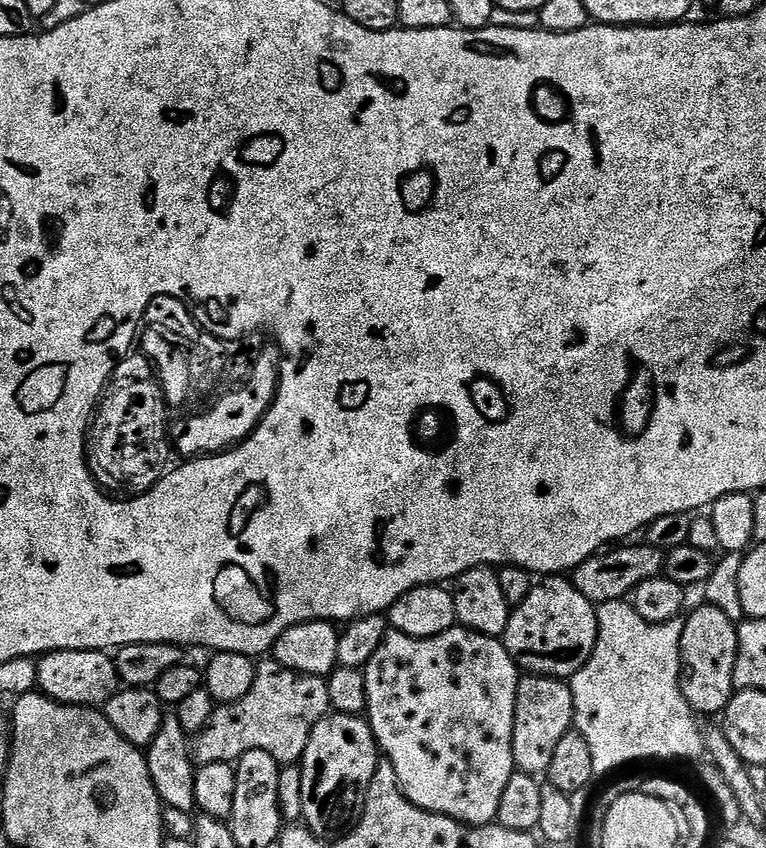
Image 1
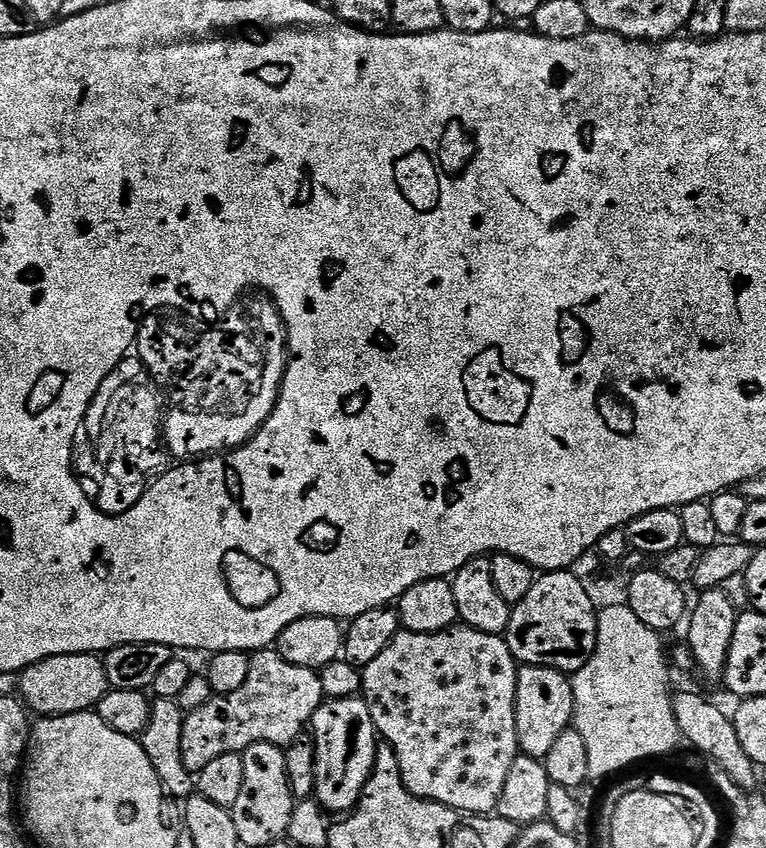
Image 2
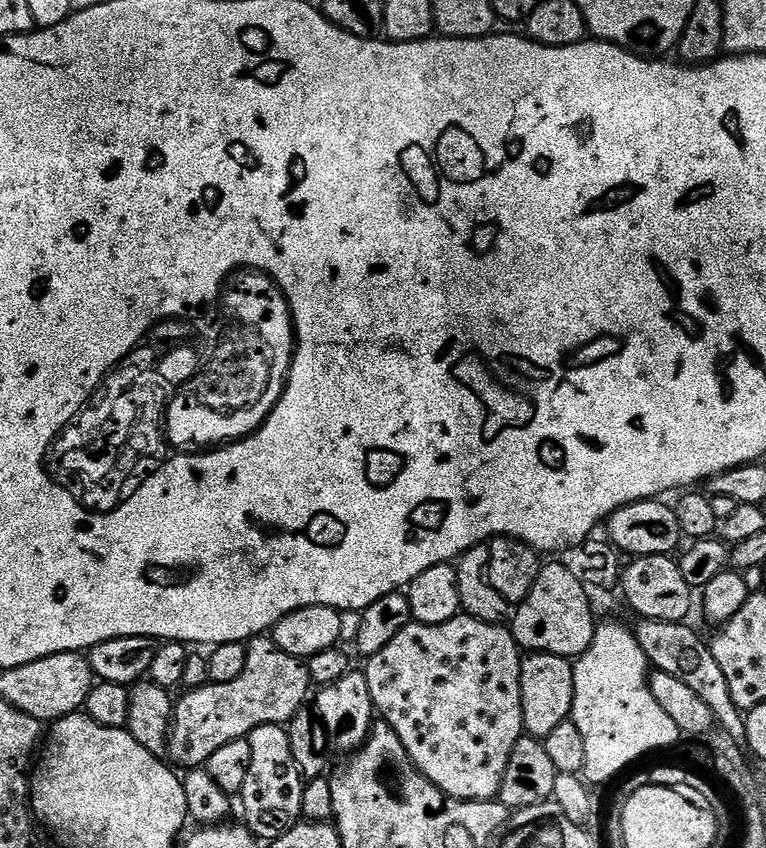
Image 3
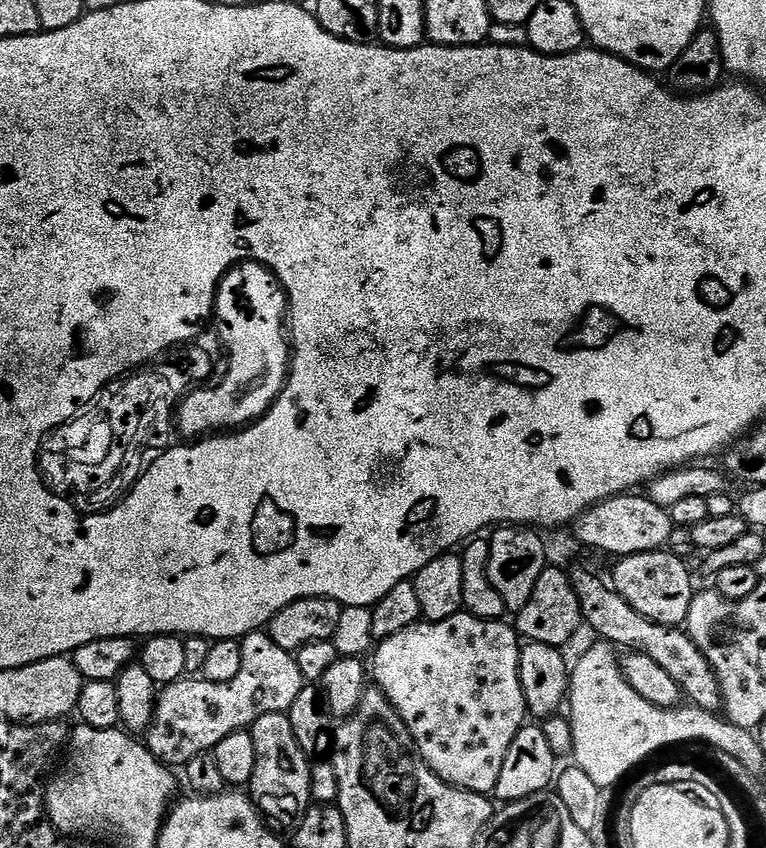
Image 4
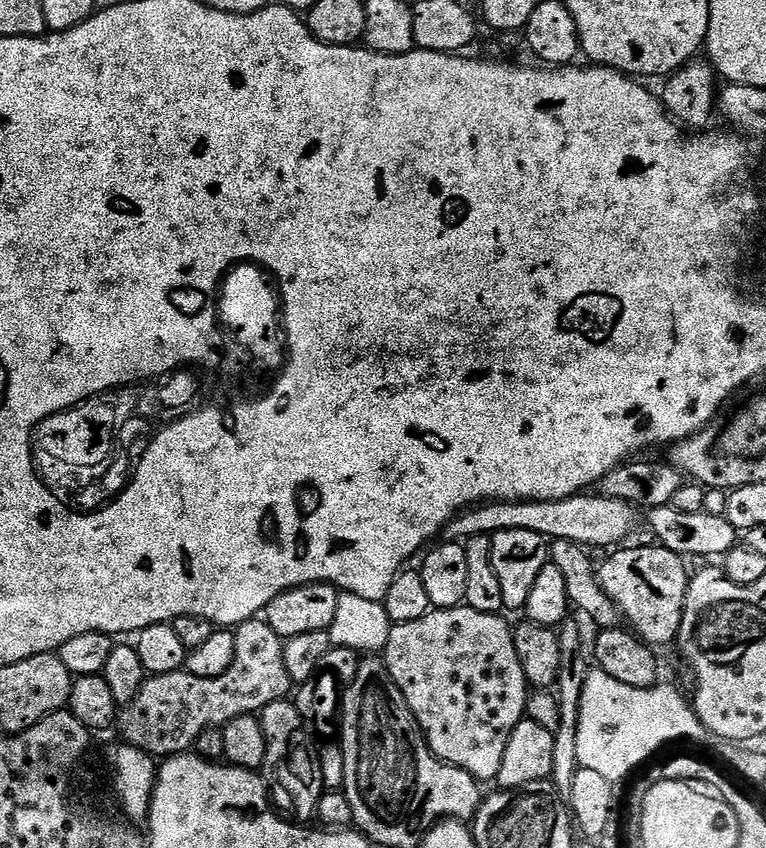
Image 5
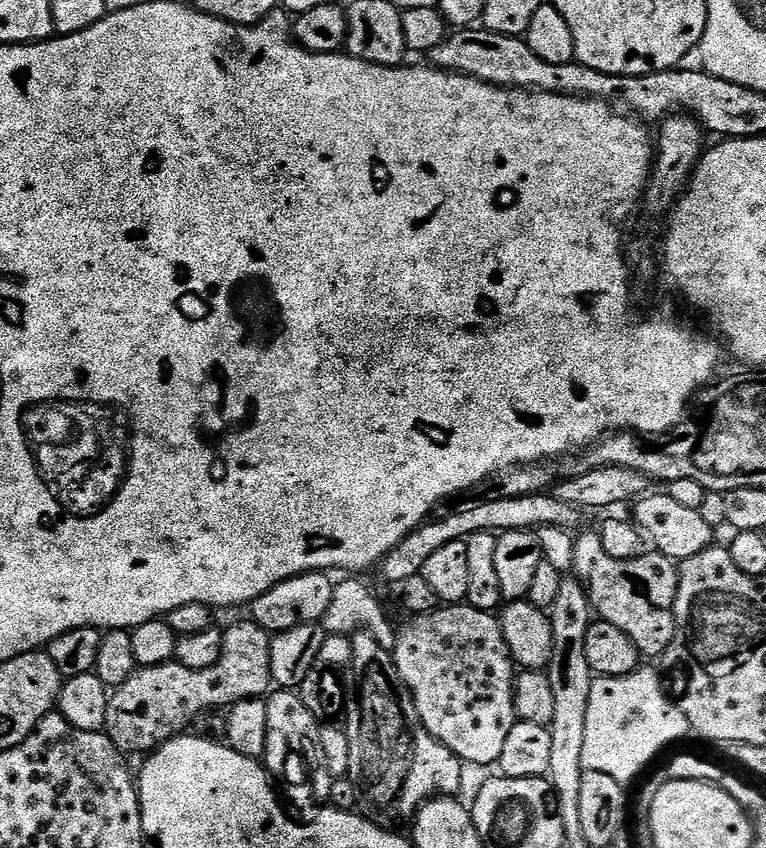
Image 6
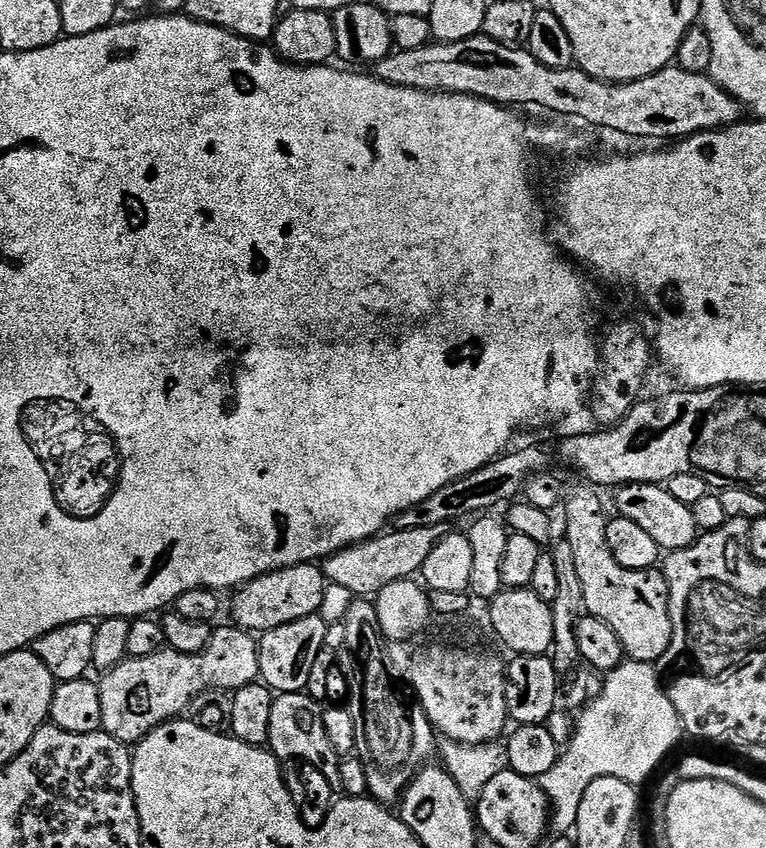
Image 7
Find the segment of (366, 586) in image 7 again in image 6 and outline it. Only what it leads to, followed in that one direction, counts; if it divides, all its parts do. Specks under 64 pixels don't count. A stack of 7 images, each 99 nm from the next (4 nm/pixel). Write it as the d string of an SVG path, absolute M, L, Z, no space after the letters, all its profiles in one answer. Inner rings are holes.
M537 494L534 496L523 496L522 498L498 498L498 502L482 502L482 506L474 506L474 510L457 510L441 515L441 520L437 518L429 519L420 525L412 533L409 534L398 544L394 546L394 550L390 550L390 554L386 554L386 558L380 561L378 572L381 572L393 586L399 586L406 582L406 578L414 578L423 573L427 560L438 551L442 550L442 546L447 546L449 542L465 541L468 537L478 534L479 532L495 532L503 534L506 532L526 532L529 530L537 530L542 527L558 527L562 529L572 530L576 523L580 520L581 513L575 508L566 506L562 502L556 500L552 494Z

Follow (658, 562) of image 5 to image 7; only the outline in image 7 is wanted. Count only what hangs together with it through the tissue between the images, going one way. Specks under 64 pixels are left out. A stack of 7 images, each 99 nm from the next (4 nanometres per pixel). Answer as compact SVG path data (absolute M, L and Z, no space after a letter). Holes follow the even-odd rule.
M592 492L574 493L569 500L567 497L562 508L562 513L568 519L562 536L574 552L574 570L578 570L578 582L582 582L587 615L598 617L611 630L628 660L655 665L656 659L672 646L668 582L663 571L627 569L615 560L607 546L606 516L596 512L597 493Z

